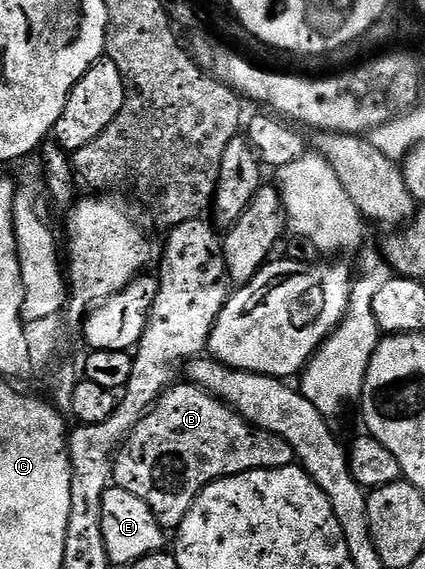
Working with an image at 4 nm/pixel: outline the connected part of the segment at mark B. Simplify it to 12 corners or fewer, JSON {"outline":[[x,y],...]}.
{"outline":[[173,385],[113,483],[178,528],[212,482],[294,462],[203,387]]}

